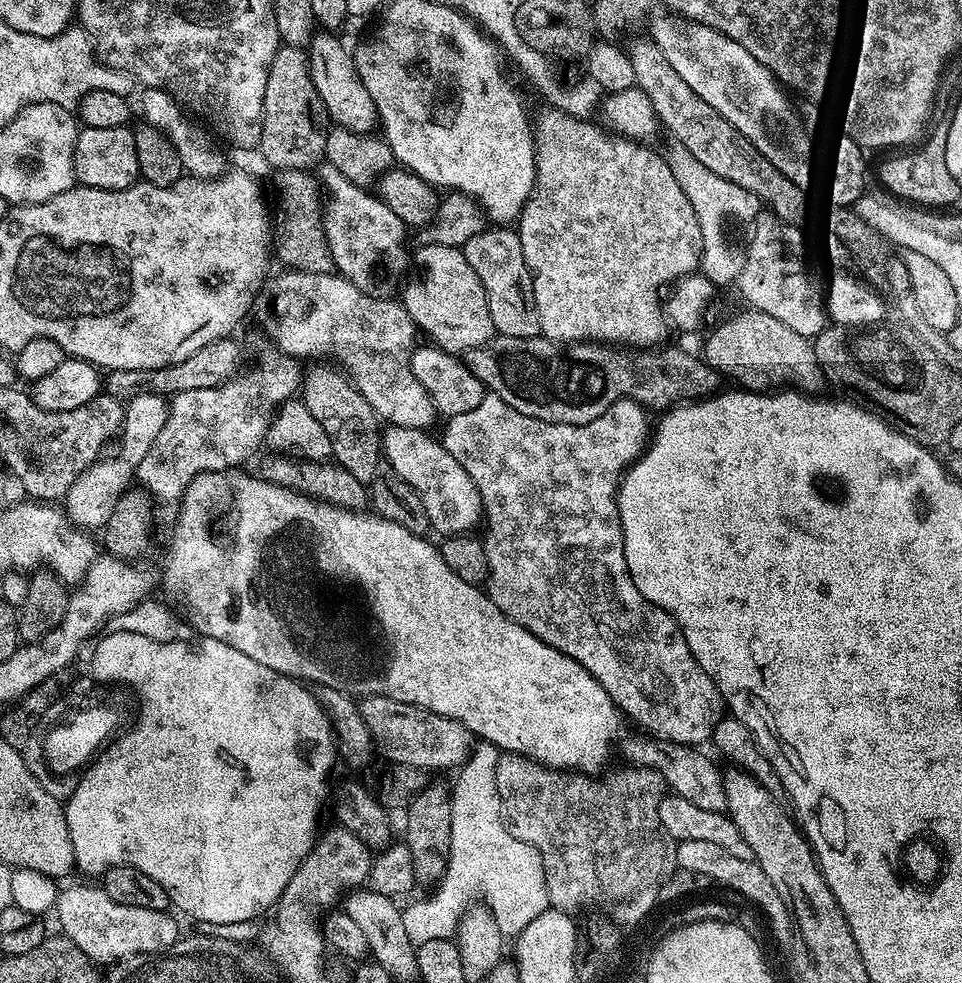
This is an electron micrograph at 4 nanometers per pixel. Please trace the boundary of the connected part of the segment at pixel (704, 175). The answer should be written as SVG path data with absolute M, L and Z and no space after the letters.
M681 148L674 150L672 156L669 155L668 158L671 174L674 176L678 187L682 190L682 194L689 200L690 206L693 207L694 214L697 215L699 228L704 228L704 233L702 234L706 234L706 244L703 246L703 250L708 250L708 254L706 254L706 265L701 267L701 271L712 284L718 286L722 280L730 278L730 272L726 268L720 268L720 266L726 266L724 262L728 262L728 252L724 248L718 248L720 246L718 234L720 234L720 222L722 222L720 214L722 214L722 211L724 214L731 215L750 214L762 202L756 195L750 194L748 190L743 190L742 187L735 185L734 182L729 182L726 178L721 178L712 170L707 169L689 151Z

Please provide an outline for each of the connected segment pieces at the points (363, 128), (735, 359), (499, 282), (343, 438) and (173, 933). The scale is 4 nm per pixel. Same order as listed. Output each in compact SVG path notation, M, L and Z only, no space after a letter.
M332 34L313 36L307 49L310 78L318 90L318 98L322 98L329 121L335 127L345 128L357 134L371 133L372 127L375 129L378 124L376 107L370 94L366 94L366 86L362 86L358 78L355 55L342 41L336 39L340 38Z
M745 309L720 323L710 334L702 358L723 377L736 380L745 391L770 392L781 388L803 394L818 394L826 386L821 364L814 354L811 339L795 333L778 318Z
M508 226L485 227L484 231L474 234L474 238L462 245L462 251L466 262L470 262L474 274L478 274L486 290L486 302L490 306L490 318L494 322L496 332L510 338L539 336L532 271L526 266L526 258L522 254L519 231Z
M316 368L303 377L302 399L306 410L318 418L318 426L326 430L326 438L330 438L331 459L367 485L376 477L376 467L382 459L382 424L366 398L343 371Z
M76 884L73 888L59 889L54 905L54 913L60 919L59 931L92 959L92 963L97 966L111 966L118 960L125 960L131 956L154 956L168 951L176 945L176 941L181 939L182 931L176 925L177 917L168 912L159 912L158 910L142 910L138 906L126 906L114 902L110 894L106 894L103 887L96 886L91 888L88 884Z

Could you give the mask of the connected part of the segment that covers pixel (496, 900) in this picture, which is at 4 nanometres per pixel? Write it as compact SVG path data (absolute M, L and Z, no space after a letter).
M477 743L471 756L455 773L456 785L450 788L452 809L446 879L435 889L433 900L424 900L404 912L406 934L410 934L416 944L430 942L430 938L447 940L453 935L454 916L452 920L452 904L448 896L454 895L456 888L472 887L484 891L483 903L494 914L500 935L504 938L519 936L523 928L530 926L530 922L550 906L546 874L538 850L514 838L504 824L504 815L500 813L496 785L496 762L500 755L502 753L495 744Z

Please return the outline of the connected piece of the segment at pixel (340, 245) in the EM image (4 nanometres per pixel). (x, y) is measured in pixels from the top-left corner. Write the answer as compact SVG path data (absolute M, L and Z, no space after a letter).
M321 163L318 177L323 187L329 193L332 191L332 201L327 201L324 213L324 232L337 273L366 295L382 300L395 297L405 283L404 271L410 268L410 248L408 252L404 245L406 225L402 218L398 218L379 195L370 196L369 191L350 182L333 164Z

